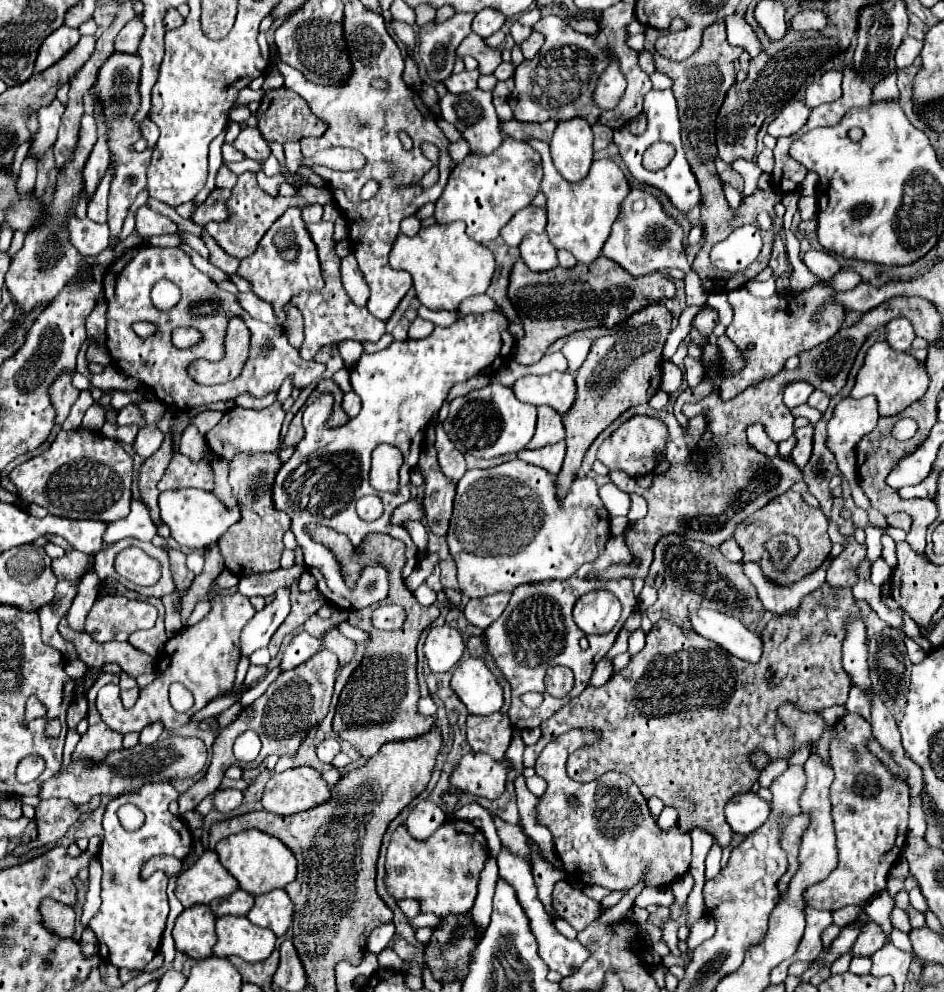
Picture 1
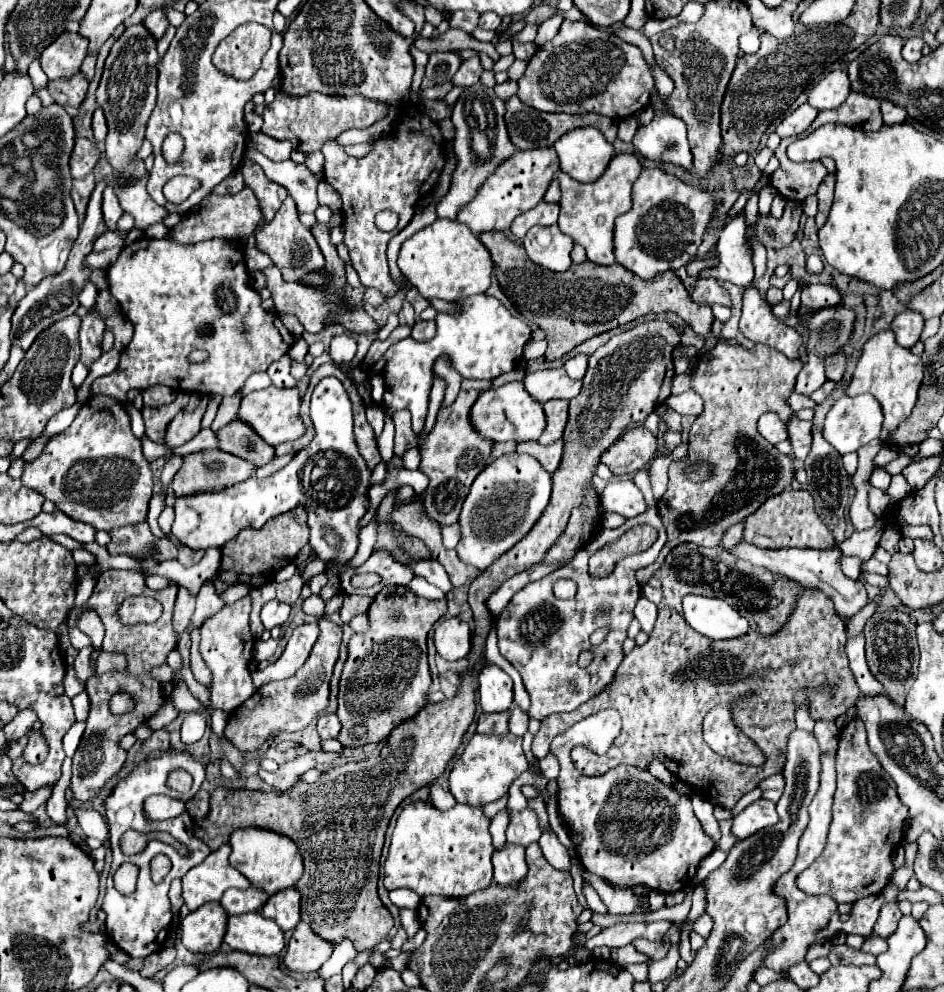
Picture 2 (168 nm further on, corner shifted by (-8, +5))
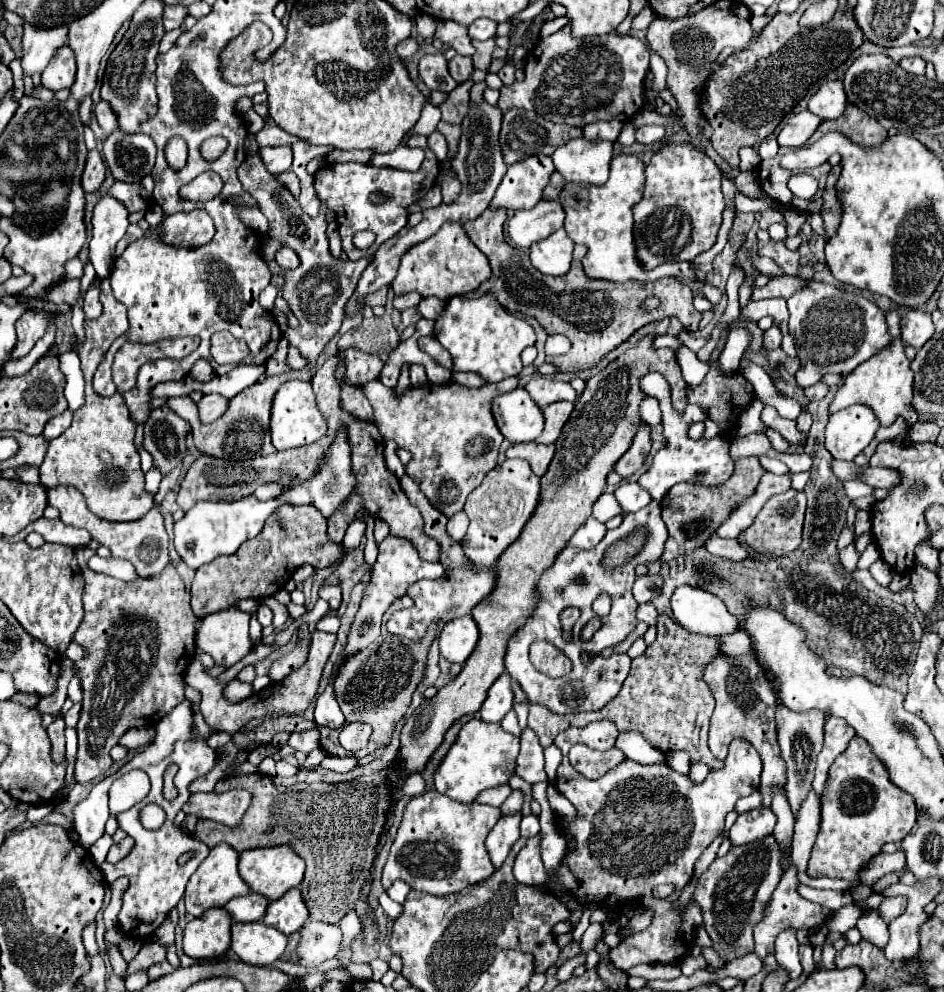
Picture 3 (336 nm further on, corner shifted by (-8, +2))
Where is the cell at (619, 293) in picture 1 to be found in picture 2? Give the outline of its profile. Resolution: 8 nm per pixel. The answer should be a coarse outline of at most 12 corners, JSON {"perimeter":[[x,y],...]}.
{"perimeter":[[503,232],[479,240],[545,360],[639,316],[679,314],[719,342],[675,272],[587,260],[551,274]]}

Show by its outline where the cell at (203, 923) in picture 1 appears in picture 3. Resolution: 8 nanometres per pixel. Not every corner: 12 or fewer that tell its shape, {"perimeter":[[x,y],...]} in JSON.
{"perimeter":[[225,909],[205,911],[185,927],[183,951],[217,959],[231,945]]}

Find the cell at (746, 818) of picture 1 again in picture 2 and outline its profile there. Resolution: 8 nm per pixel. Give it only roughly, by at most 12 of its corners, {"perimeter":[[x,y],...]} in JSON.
{"perimeter":[[759,798],[733,818],[743,840],[777,824],[775,804]]}

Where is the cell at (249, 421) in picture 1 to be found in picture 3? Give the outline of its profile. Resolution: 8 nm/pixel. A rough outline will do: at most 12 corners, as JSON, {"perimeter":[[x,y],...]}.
{"perimeter":[[307,381],[283,383],[271,411],[275,449],[309,445],[327,421]]}

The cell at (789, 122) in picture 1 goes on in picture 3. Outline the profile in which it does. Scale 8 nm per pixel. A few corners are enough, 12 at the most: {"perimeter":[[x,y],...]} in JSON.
{"perimeter":[[807,109],[793,115],[777,135],[781,147],[799,149],[821,119]]}

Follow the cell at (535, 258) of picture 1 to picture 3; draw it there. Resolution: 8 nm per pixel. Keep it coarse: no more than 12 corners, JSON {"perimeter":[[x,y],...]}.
{"perimeter":[[559,229],[529,249],[543,275],[565,275],[573,245]]}

